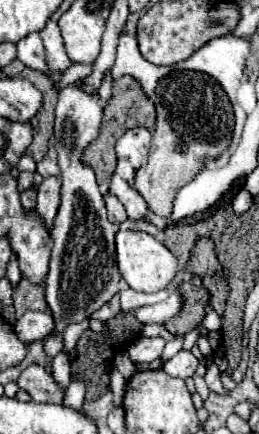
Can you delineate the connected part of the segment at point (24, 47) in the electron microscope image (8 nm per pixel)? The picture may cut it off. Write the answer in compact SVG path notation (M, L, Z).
M30 33L30 35L24 37L22 41L18 41L16 47L18 47L18 59L20 59L26 67L50 75L52 81L60 81L62 75L50 71L48 65L46 65L46 61L44 61L44 45L42 45L42 39L40 39L38 33Z

